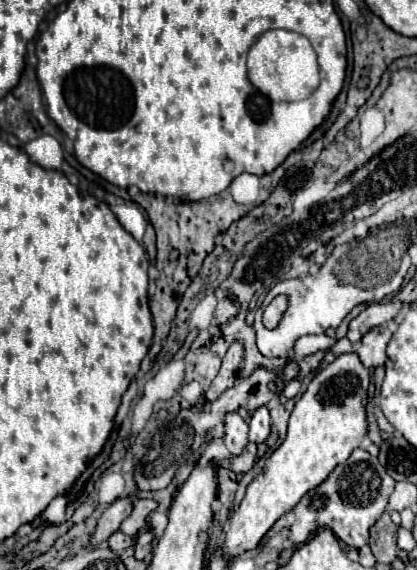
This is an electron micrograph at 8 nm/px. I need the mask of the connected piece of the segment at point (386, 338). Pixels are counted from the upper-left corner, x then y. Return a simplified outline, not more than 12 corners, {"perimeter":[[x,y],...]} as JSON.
{"perimeter":[[373,327],[361,337],[357,355],[365,367],[385,363],[391,331]]}

